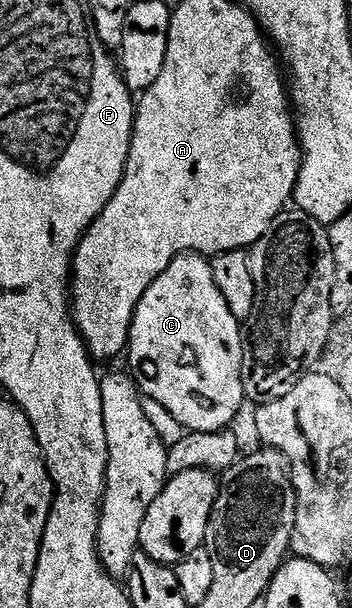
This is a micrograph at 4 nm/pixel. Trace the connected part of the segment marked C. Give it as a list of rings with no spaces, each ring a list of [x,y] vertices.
[[[184,254],[173,258],[173,262],[169,262],[167,269],[155,279],[153,286],[149,286],[149,290],[145,290],[145,294],[133,314],[131,339],[127,341],[125,360],[131,363],[129,372],[140,393],[142,393],[144,397],[166,404],[169,411],[173,414],[173,418],[177,418],[177,422],[181,422],[181,426],[187,432],[222,432],[232,427],[231,423],[234,422],[235,415],[239,412],[239,407],[245,404],[243,394],[244,343],[245,332],[241,327],[241,322],[233,314],[233,310],[229,310],[229,302],[225,302],[221,290],[217,290],[217,282],[213,278],[213,270],[211,269],[211,260],[203,254]]]

